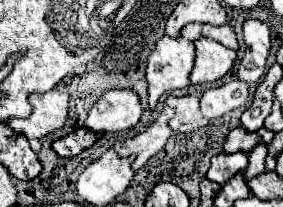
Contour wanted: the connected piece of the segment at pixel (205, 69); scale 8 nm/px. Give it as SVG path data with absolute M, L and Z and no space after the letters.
M197 39L195 41L195 65L191 71L191 83L213 83L219 81L235 61L237 53L223 47L215 39Z

